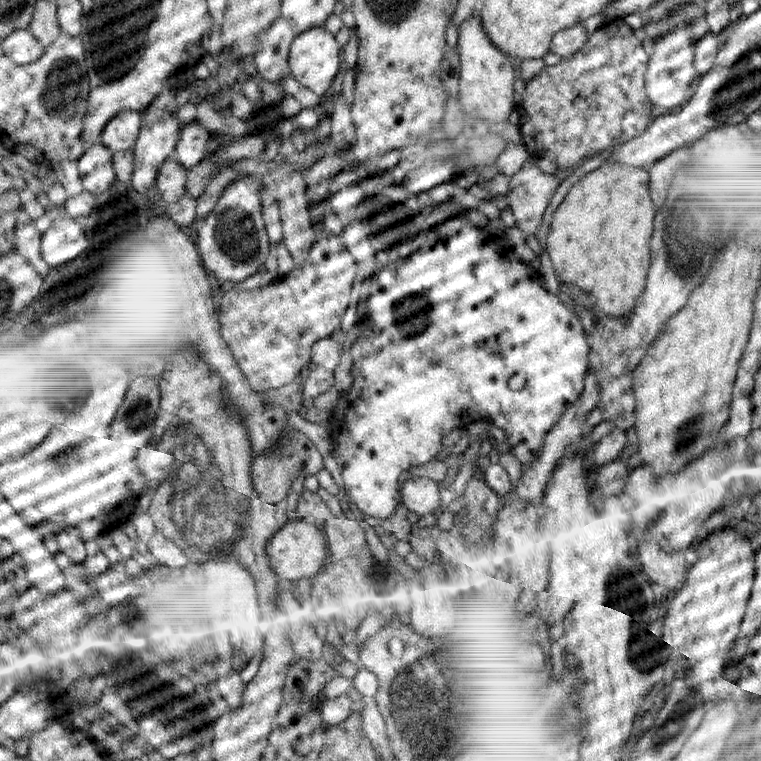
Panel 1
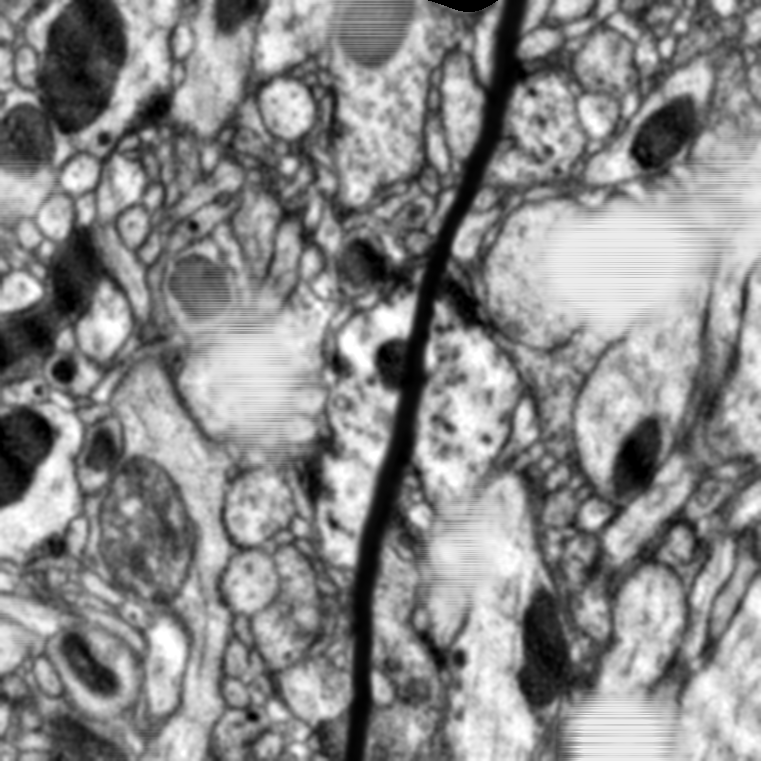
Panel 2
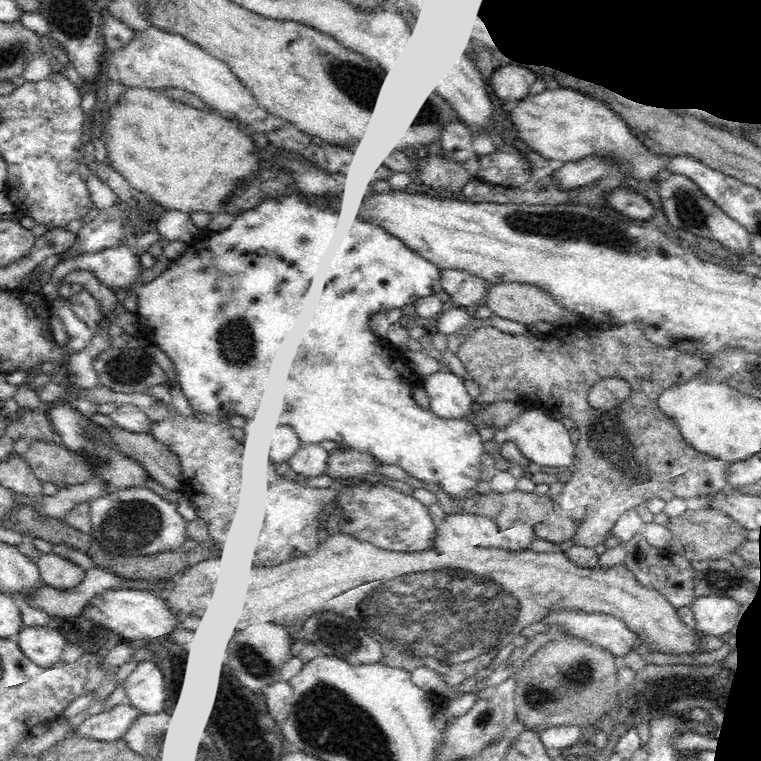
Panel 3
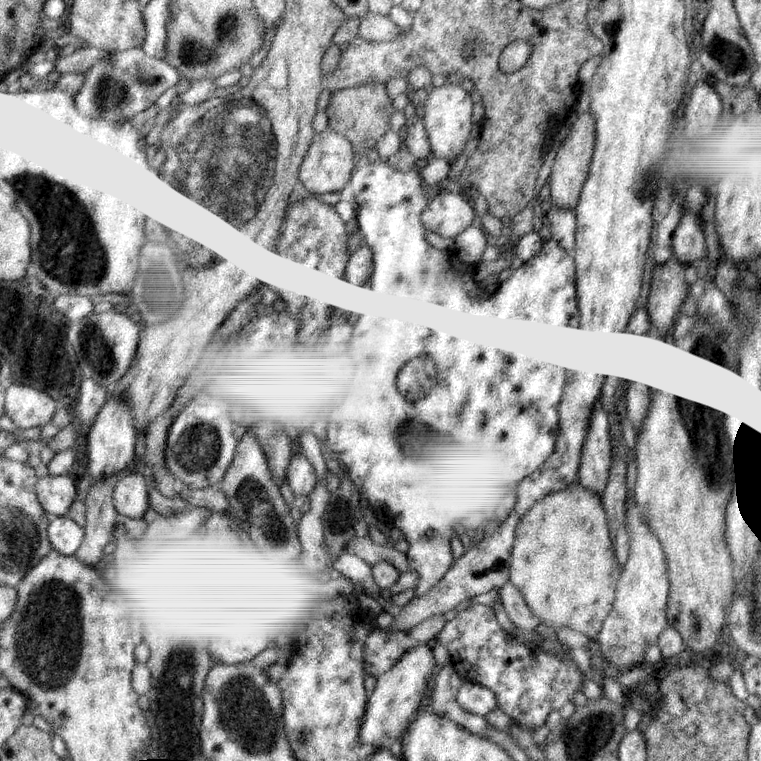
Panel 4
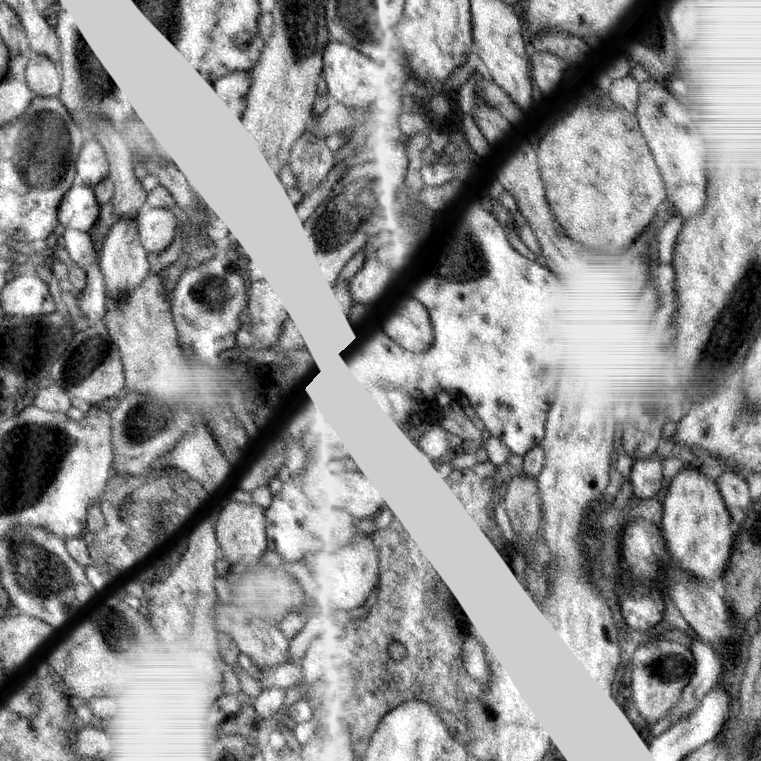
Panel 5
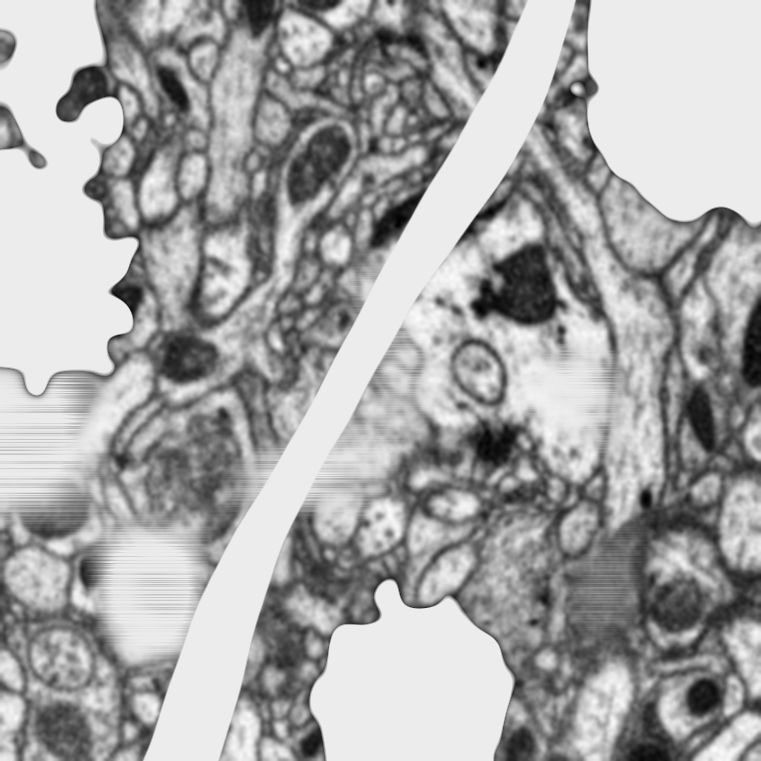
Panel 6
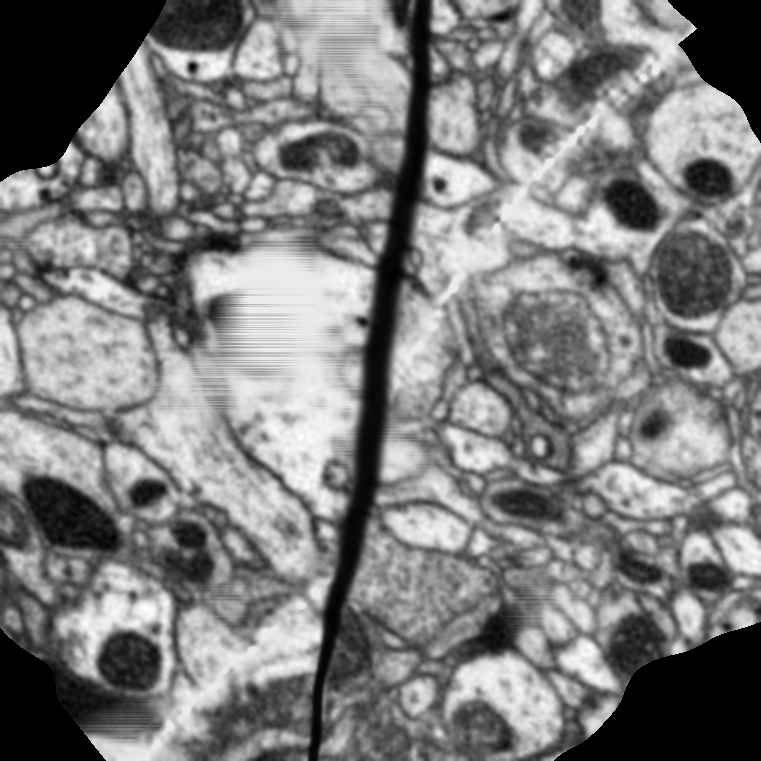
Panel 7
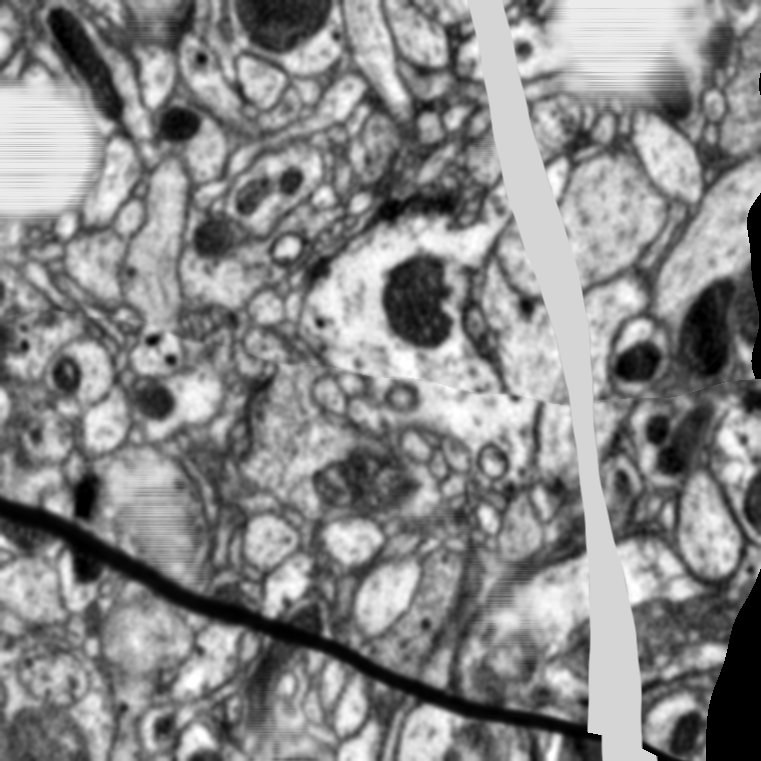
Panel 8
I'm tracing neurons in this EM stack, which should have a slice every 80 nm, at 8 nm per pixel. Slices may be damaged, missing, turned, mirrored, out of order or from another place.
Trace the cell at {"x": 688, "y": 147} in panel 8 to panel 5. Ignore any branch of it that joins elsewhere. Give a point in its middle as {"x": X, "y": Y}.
{"x": 675, "y": 140}

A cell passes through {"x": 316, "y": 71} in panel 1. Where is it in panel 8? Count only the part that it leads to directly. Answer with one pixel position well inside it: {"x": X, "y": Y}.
{"x": 264, "y": 84}

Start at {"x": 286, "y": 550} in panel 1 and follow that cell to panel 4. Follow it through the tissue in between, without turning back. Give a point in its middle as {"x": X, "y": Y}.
{"x": 329, "y": 166}

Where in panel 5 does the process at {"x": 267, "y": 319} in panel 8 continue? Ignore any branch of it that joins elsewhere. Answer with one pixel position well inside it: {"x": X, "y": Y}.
{"x": 369, "y": 287}

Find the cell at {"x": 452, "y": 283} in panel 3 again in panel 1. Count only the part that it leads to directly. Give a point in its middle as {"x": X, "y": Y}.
{"x": 516, "y": 522}

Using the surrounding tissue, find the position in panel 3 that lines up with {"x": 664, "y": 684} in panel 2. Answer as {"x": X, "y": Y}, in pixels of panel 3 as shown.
{"x": 646, "y": 126}

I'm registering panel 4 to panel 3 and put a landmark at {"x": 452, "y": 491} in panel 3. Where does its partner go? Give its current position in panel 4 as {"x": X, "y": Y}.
{"x": 361, "y": 189}

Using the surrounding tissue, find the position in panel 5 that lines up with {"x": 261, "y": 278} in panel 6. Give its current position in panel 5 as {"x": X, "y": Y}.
{"x": 239, "y": 340}

